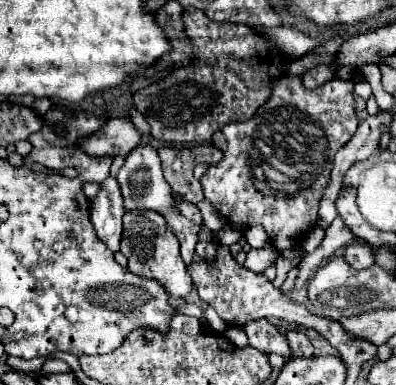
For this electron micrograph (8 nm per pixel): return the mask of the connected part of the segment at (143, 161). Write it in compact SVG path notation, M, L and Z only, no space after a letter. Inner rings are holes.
M137 146L137 148L133 148L131 154L125 158L125 164L121 166L119 174L117 174L117 182L119 182L121 194L123 194L123 202L125 202L125 210L127 212L131 212L131 210L155 210L155 212L159 212L167 220L169 228L173 230L173 234L177 236L177 240L181 244L181 256L183 256L185 264L189 266L189 262L193 260L197 234L201 232L202 228L193 224L191 220L187 220L181 214L181 210L177 208L177 202L175 202L175 198L173 198L173 194L169 190L169 184L163 178L157 150L151 148L151 146Z

